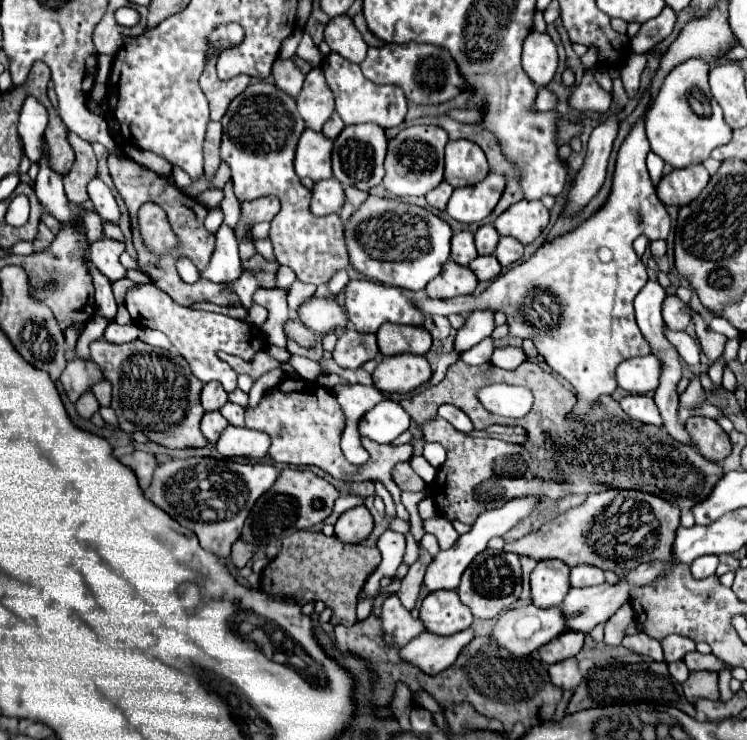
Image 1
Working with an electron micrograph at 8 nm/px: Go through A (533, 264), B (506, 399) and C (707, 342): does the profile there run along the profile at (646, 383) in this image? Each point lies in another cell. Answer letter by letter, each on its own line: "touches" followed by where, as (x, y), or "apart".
A: touches (625, 360)
B: apart
C: apart

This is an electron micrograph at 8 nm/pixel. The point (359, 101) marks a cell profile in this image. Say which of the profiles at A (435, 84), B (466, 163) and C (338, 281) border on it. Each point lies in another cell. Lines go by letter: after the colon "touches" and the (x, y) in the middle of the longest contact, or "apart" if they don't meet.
A: touches (382, 84)
B: apart
C: apart

